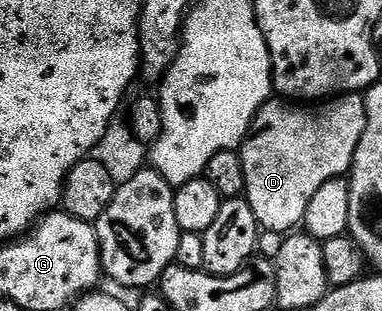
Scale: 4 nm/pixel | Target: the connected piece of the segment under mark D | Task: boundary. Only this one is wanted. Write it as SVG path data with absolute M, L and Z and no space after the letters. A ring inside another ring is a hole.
M342 94L316 106L298 106L277 98L270 99L269 103L263 105L257 111L252 129L239 149L245 175L243 196L248 200L258 225L264 231L266 228L269 232L292 233L296 229L293 227L296 224L298 227L304 221L307 202L315 198L315 190L319 190L323 182L344 177L353 167L355 150L363 138L366 126L365 98L361 94Z

